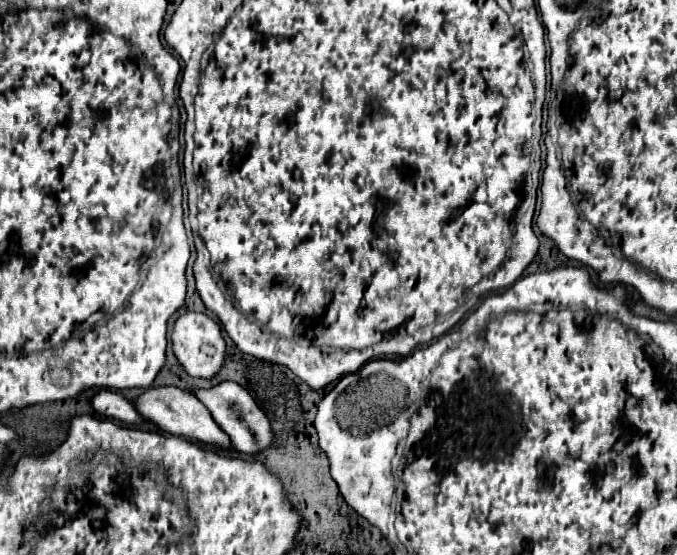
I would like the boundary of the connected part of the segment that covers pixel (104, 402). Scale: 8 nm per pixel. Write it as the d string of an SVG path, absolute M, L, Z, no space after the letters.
M100 390L90 398L90 404L96 412L100 412L106 418L114 418L126 424L140 424L142 416L136 412L130 400L120 396L118 392L112 390Z

